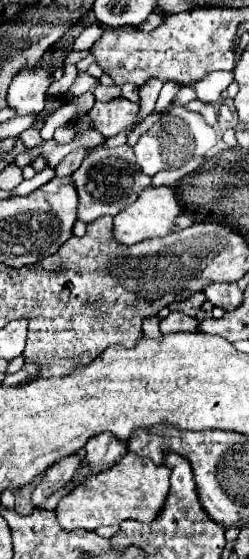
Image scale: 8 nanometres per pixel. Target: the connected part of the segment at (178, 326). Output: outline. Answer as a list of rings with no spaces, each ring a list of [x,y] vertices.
[[[169,312],[167,318],[161,320],[161,332],[191,332],[197,330],[197,320],[189,318],[183,312]]]

